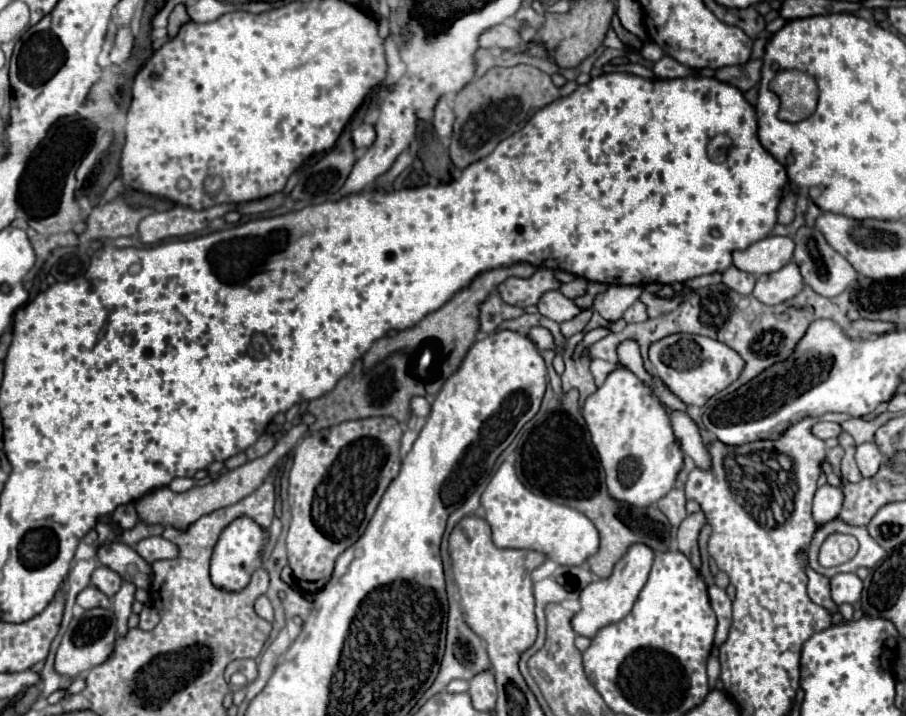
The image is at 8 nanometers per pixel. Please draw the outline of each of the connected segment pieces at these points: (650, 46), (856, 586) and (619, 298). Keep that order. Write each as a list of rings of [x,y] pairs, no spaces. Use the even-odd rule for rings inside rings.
[[[646,41],[638,53],[640,53],[644,59],[648,59],[648,61],[658,61],[658,59],[664,55],[662,49],[660,49],[656,43],[652,43],[652,41]]]
[[[838,573],[830,579],[834,603],[856,603],[862,595],[862,581],[856,573]]]
[[[610,285],[604,293],[596,295],[594,311],[602,313],[608,321],[616,321],[640,297],[640,293],[640,285]]]

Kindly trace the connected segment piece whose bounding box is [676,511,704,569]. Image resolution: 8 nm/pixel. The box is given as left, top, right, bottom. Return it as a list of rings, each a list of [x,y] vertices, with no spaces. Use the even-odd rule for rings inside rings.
[[[692,513],[688,515],[680,527],[678,527],[678,547],[680,551],[690,559],[690,563],[698,569],[700,567],[700,551],[698,551],[698,533],[704,525],[704,513]]]

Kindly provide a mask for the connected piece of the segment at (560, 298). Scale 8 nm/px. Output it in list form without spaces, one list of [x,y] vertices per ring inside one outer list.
[[[546,291],[546,295],[542,295],[538,301],[538,311],[556,323],[562,323],[578,315],[580,309],[574,305],[572,299],[564,297],[560,291]]]

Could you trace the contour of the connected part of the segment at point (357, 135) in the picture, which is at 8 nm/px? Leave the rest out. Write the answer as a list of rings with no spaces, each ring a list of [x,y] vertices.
[[[362,123],[358,125],[354,131],[352,131],[352,141],[354,141],[354,147],[370,147],[376,139],[376,129],[374,125],[368,125],[368,123]]]

